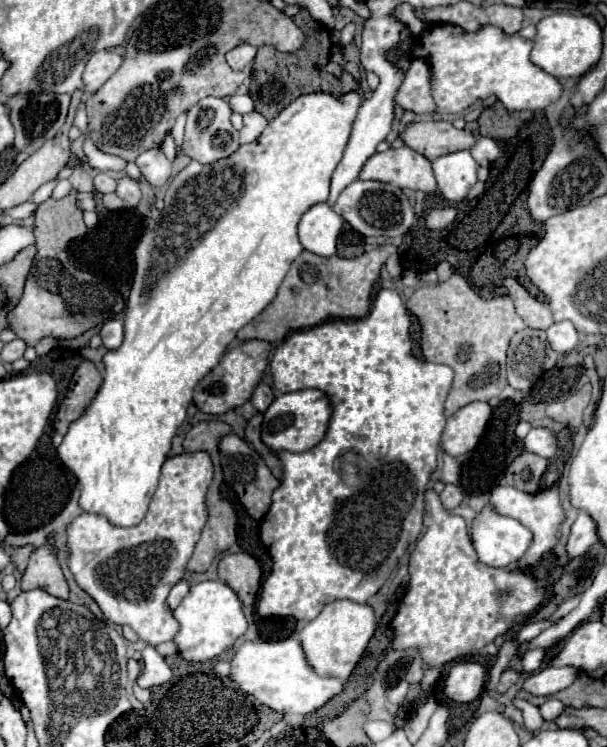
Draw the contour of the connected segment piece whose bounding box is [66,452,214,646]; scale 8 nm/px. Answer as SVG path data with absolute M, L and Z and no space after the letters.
M207 452L168 458L148 514L136 528L116 528L104 516L88 514L80 514L66 526L66 562L76 584L96 600L104 618L120 626L130 624L140 640L152 646L168 642L176 634L176 620L166 606L166 596L184 576L186 562L208 519L205 497L212 471Z

